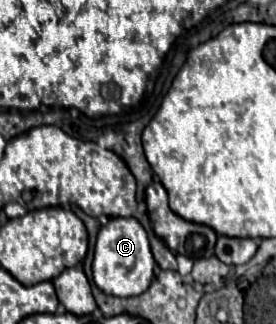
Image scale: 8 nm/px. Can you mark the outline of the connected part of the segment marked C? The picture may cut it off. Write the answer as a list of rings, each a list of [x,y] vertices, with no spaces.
[[[115,217],[99,229],[93,257],[93,281],[95,285],[113,297],[133,297],[143,293],[153,279],[155,259],[149,249],[145,229],[135,217]]]

